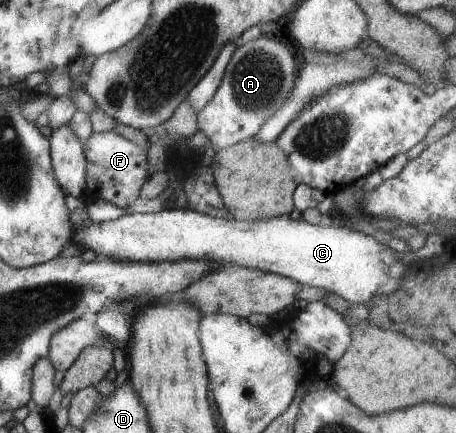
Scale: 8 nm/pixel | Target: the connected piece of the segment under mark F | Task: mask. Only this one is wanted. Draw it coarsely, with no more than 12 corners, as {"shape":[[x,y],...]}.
{"shape":[[114,129],[83,146],[85,199],[128,208],[147,150]]}

